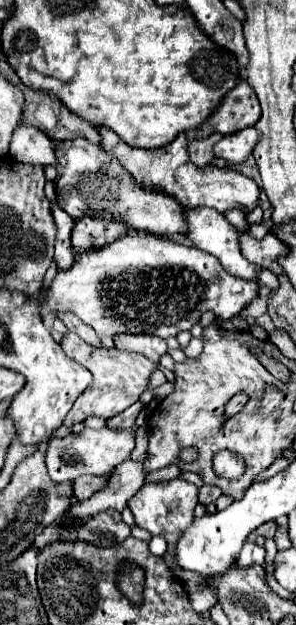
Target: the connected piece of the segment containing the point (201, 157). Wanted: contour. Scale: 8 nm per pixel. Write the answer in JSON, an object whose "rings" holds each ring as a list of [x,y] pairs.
{"rings":[[[215,133],[215,135],[209,135],[207,139],[195,139],[193,135],[189,135],[189,143],[187,143],[187,151],[189,151],[189,157],[193,163],[197,163],[199,167],[207,165],[207,163],[213,163],[215,157],[213,157],[213,145],[221,139],[223,135]]]}

